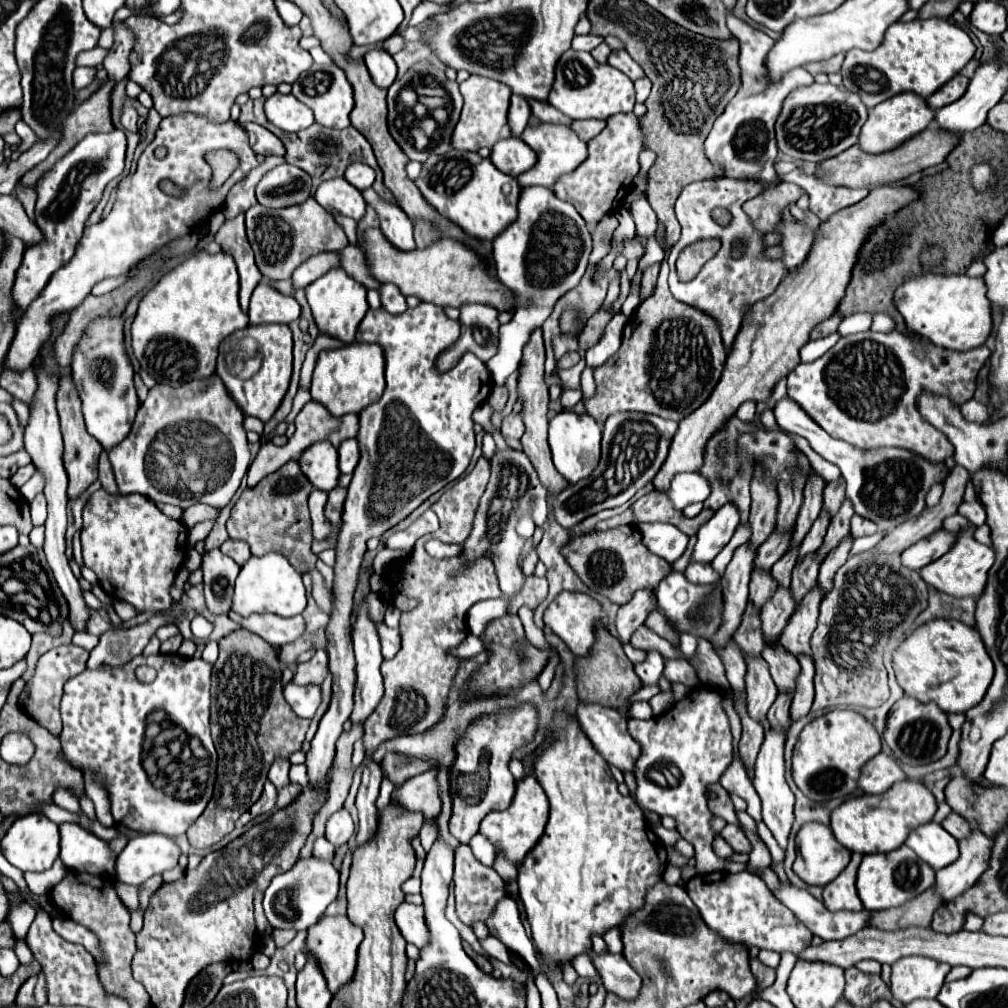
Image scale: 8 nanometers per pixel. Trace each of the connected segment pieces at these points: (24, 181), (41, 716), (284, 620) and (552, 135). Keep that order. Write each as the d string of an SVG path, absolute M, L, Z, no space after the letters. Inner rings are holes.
M106 81L100 91L92 93L90 99L86 99L84 103L80 103L72 115L68 117L68 123L64 123L64 135L60 139L60 143L52 149L52 153L38 163L32 171L28 171L28 175L24 175L20 179L20 187L22 189L36 189L36 183L42 179L42 175L46 171L50 171L54 167L56 161L60 161L66 153L72 151L72 147L76 147L88 133L96 133L96 131L112 131L112 121L110 121L110 91L114 87L114 81Z
M62 645L56 649L50 649L48 653L44 653L38 659L36 671L32 675L32 679L26 683L28 685L28 695L20 701L22 711L36 721L38 725L46 727L50 733L58 735L62 731L62 719L60 719L60 699L64 693L64 685L68 679L80 675L86 669L86 661L88 661L88 653L84 647L78 645Z
M256 613L250 617L240 617L234 615L234 621L260 635L264 641L268 641L272 647L282 647L286 643L292 643L294 639L298 639L304 633L304 619L302 615L294 615L294 617L280 617L274 613Z
M538 123L536 127L526 127L524 135L520 137L522 141L526 141L536 153L538 153L538 161L536 165L522 173L518 177L518 183L520 187L530 187L530 185L542 185L542 187L548 187L552 189L554 183L566 175L566 173L572 173L586 157L588 157L588 147L584 141L580 141L580 137L570 129L570 127L564 127L564 125L552 125L552 123Z

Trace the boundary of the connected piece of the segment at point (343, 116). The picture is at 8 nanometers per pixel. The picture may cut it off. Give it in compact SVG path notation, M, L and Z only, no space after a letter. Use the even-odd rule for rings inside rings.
M312 65L296 79L296 83L292 85L292 95L314 111L316 123L320 123L322 127L332 129L350 127L348 115L354 109L354 91L350 81L346 79L346 73L338 65Z

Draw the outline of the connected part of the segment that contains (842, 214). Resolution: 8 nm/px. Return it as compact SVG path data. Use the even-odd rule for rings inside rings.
M880 187L870 191L870 195L860 203L840 209L820 225L816 251L812 251L808 263L804 263L800 269L800 275L786 275L772 295L756 303L756 327L752 327L752 323L742 323L712 395L700 405L700 409L680 421L680 427L670 443L668 457L652 481L658 491L668 491L668 483L676 473L698 471L702 467L706 441L730 415L736 413L740 403L748 399L766 399L776 381L788 375L788 371L800 363L798 351L808 343L812 327L828 319L832 311L836 311L836 303L840 303L844 297L844 287L852 275L852 263L856 263L856 251L860 249L860 243L864 243L864 231L868 231L876 219L884 219L888 211L904 207L904 203L912 201L914 197L916 191L912 191L912 187Z

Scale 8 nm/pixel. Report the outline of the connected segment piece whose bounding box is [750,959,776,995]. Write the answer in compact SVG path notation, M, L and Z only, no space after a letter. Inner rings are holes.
M752 959L752 961L750 961L750 967L752 967L752 975L754 975L756 981L758 981L756 995L762 993L766 987L770 987L770 985L776 981L776 971L770 969L770 967L764 967L758 959Z

